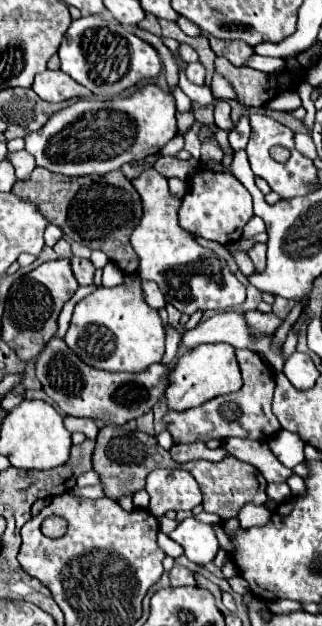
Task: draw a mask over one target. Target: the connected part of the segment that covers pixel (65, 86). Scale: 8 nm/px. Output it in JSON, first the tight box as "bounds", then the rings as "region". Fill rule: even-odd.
{"bounds":[32,70,92,102],"region":[[[46,70],[42,74],[36,74],[32,90],[46,102],[64,102],[64,100],[78,98],[78,96],[92,96],[88,88],[72,80],[62,70],[56,70],[56,72]]]}

